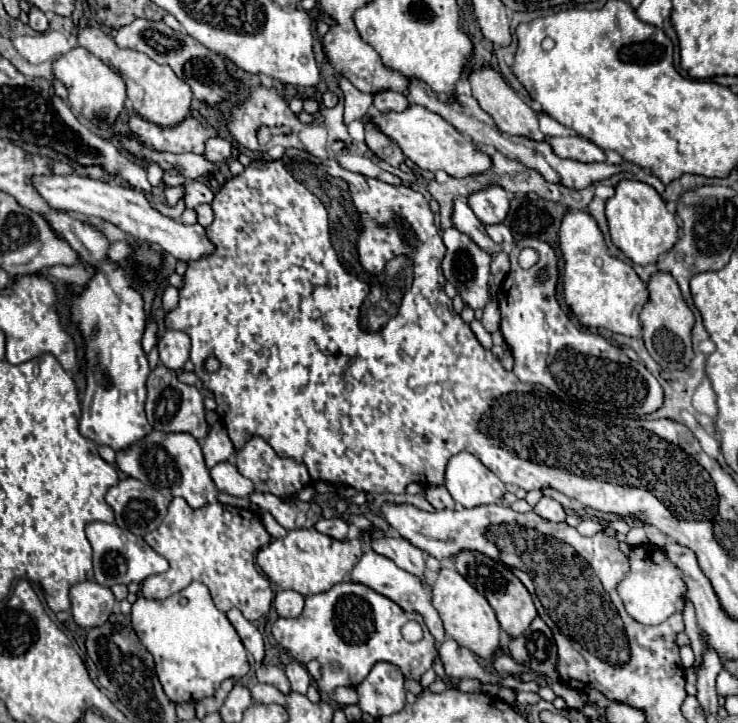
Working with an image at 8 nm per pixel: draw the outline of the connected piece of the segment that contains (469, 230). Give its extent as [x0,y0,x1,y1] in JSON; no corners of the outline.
[453,197,501,255]

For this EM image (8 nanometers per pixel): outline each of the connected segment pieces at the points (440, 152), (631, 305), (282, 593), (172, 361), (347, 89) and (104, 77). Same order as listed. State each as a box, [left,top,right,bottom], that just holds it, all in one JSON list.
[[361,105,491,177],[559,211,649,337],[275,589,305,617],[157,329,191,371],[337,77,373,123],[53,47,125,131]]

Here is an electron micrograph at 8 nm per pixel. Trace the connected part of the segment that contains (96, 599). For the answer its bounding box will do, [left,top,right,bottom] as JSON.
[69,581,115,629]

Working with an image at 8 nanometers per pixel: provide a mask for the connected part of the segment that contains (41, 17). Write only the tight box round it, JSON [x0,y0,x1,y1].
[29,7,49,33]

